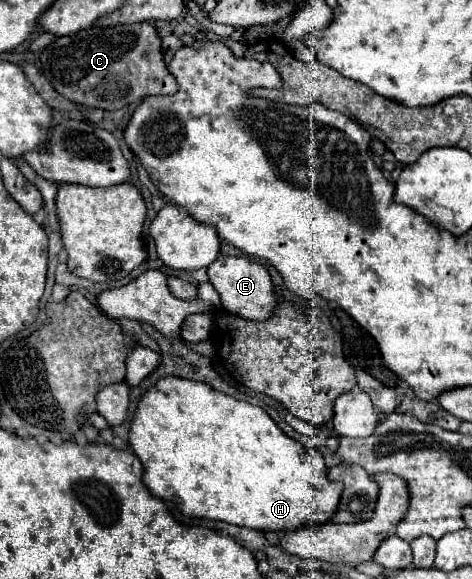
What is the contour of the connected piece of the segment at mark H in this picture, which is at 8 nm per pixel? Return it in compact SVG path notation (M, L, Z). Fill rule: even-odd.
M165 376L157 384L153 384L147 392L141 394L141 398L137 402L137 408L135 408L135 414L133 414L133 420L129 424L129 446L143 464L143 484L151 492L151 496L173 504L183 516L223 520L227 524L245 526L245 528L253 528L253 530L275 530L275 532L295 530L295 528L299 528L301 524L307 524L307 522L325 524L333 516L333 510L337 508L339 496L341 496L341 490L343 490L343 484L327 480L327 470L325 470L325 462L323 462L321 452L315 450L315 448L307 450L303 444L285 436L263 408L253 406L249 402L243 402L243 400L237 400L233 396L227 396L227 394L211 388L209 384L193 382L193 380L177 378L177 376Z

